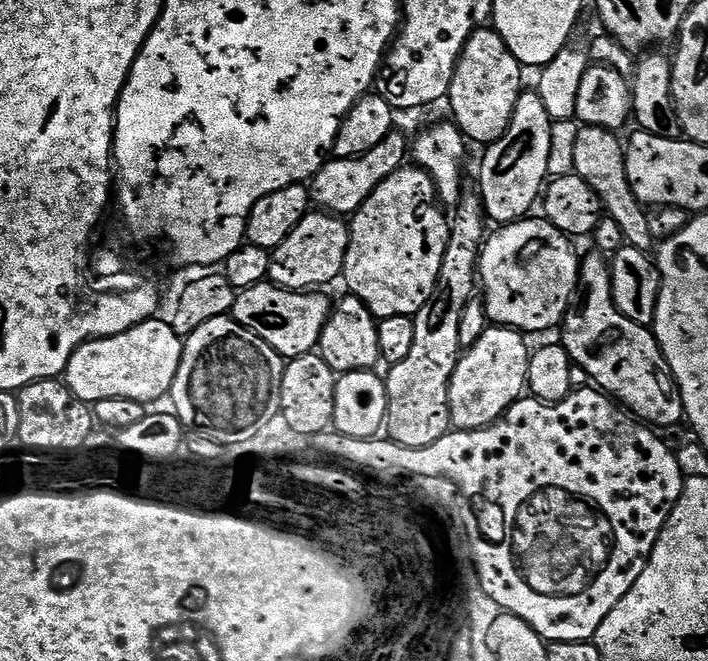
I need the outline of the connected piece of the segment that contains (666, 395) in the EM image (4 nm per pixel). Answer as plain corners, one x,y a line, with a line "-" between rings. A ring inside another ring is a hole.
603,255
584,256
580,265
580,284
578,302
568,305
562,325
562,343
573,365
580,367
588,375
589,381
601,392
612,397
617,404
623,406
637,420
653,429
672,428
679,420
685,419
684,403
680,397
680,387
672,376
670,366
662,354
660,344
656,340
655,331
651,327
630,322
626,314
618,310
612,297
612,270
609,261

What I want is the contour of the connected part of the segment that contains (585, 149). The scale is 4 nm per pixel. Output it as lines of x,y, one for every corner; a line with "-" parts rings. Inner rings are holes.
581,127
577,134
577,142
574,143
574,172
592,187
594,194
598,194
607,219
618,222
618,227
622,229
624,235
625,245
651,253
654,248
652,224
644,213
647,212
645,205
641,204
630,190
624,161
626,148
622,140
616,136
619,135
607,128

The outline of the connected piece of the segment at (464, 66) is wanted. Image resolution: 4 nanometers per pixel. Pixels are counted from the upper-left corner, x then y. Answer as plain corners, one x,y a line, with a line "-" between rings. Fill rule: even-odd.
491,27
477,30
466,42
456,64
447,103
452,103
452,116
457,128
469,141
487,146
500,139
507,131
515,104
520,98
522,66
510,54
506,42

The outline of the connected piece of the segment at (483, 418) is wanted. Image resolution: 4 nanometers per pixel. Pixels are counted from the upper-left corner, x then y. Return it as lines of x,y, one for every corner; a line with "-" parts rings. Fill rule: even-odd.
489,326
478,342
467,349
456,363
448,391
452,428
458,432
477,432
500,419
504,411
525,395
528,387
530,347
525,333
515,328

